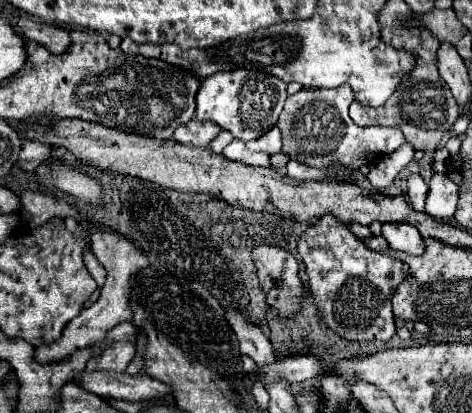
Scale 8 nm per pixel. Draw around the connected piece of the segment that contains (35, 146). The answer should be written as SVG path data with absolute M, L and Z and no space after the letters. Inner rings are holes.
M24 139L22 143L22 153L18 157L18 167L24 171L34 171L38 165L42 165L48 157L52 155L50 145L44 145L40 141L28 141Z

